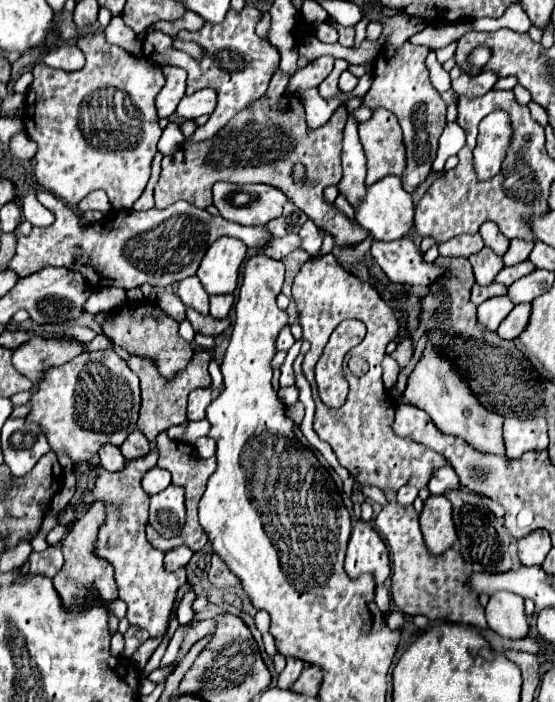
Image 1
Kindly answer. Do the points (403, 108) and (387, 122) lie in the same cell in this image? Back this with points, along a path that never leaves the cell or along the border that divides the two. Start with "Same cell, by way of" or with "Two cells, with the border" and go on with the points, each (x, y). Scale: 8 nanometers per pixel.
Two cells, with the border (373, 110), (379, 107), (389, 109), (389, 111), (395, 114), (401, 126), (406, 151), (406, 167), (400, 176)

